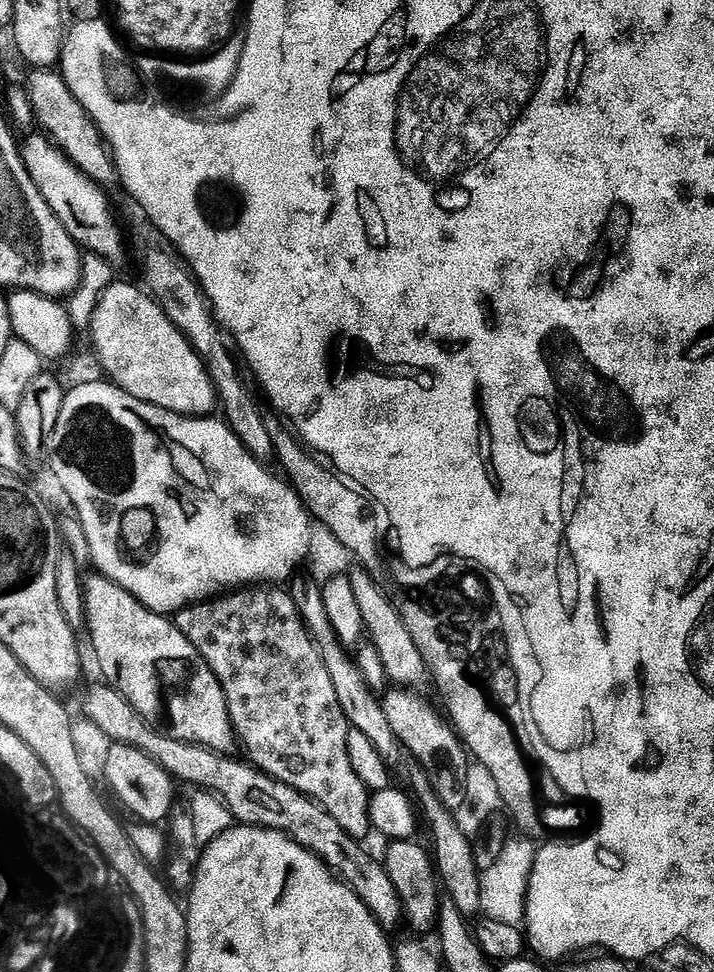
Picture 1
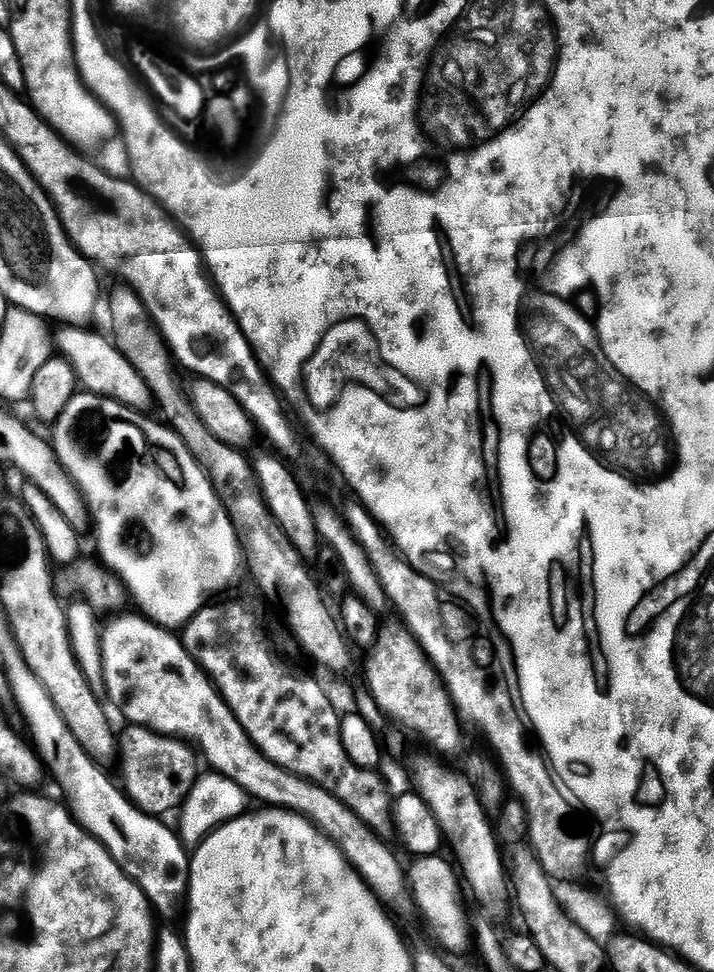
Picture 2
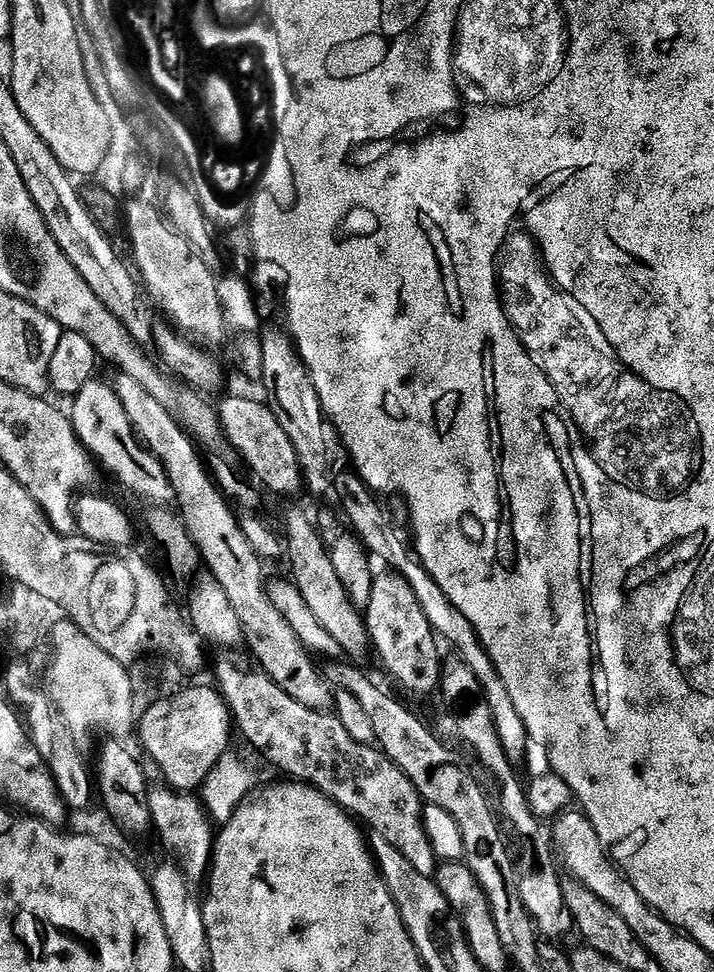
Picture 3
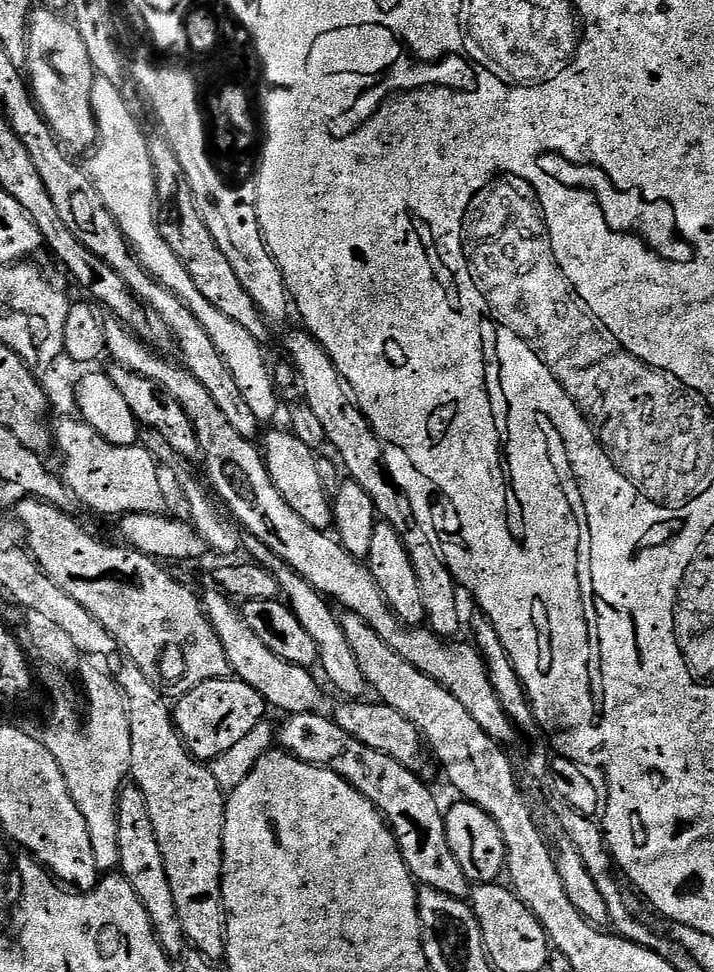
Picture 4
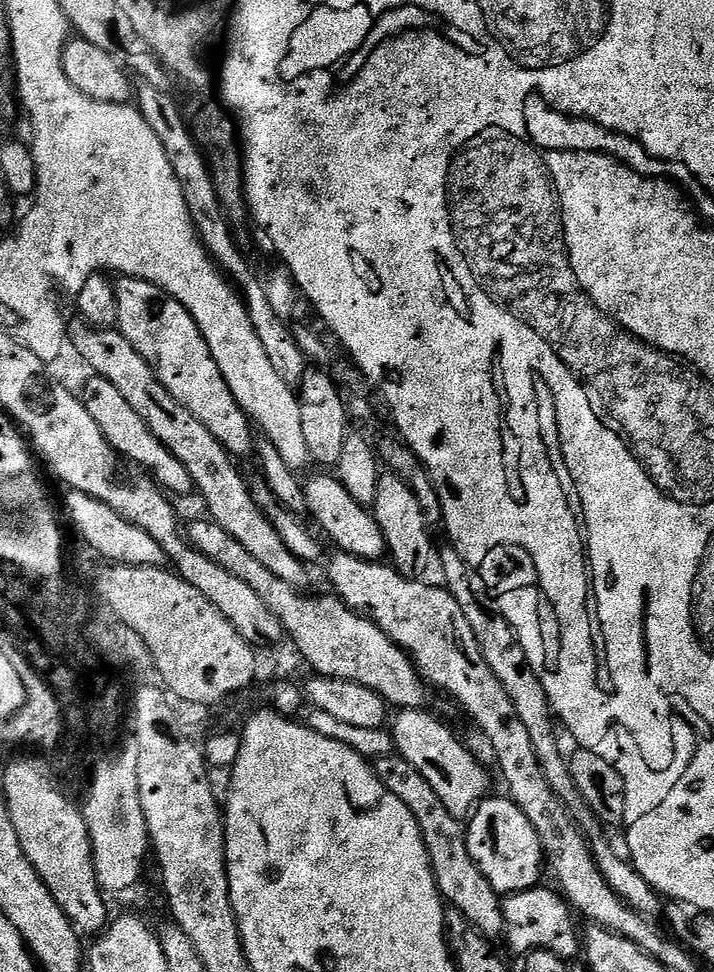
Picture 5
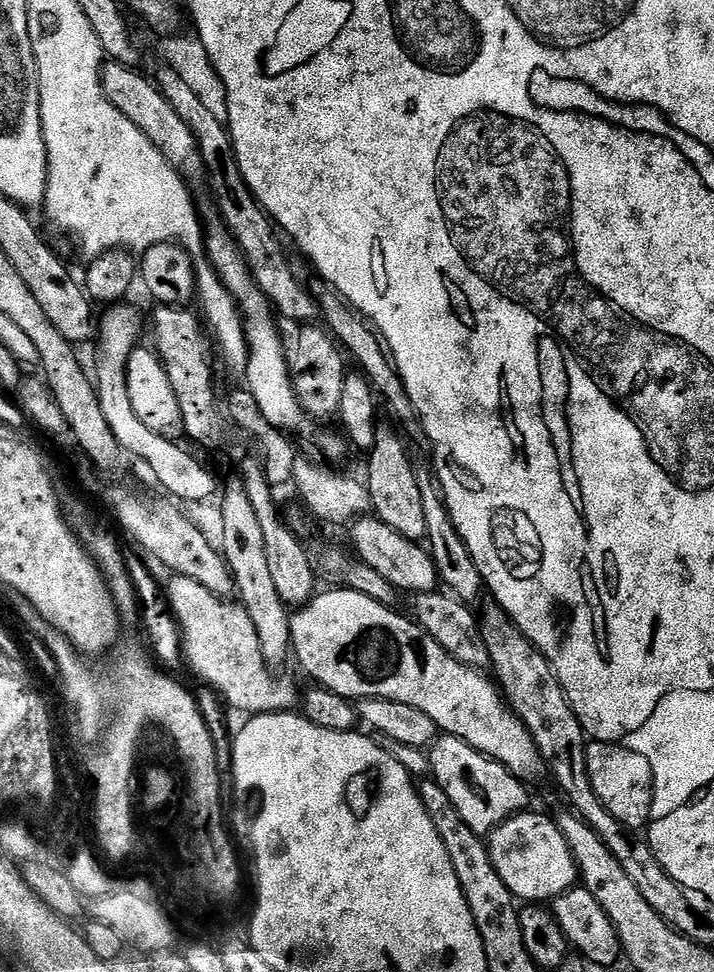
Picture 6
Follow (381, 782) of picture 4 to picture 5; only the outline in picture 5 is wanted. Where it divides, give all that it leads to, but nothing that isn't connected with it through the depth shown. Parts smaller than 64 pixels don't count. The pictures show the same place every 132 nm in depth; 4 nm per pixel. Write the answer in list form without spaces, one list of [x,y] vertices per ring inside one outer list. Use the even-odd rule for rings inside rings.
[[[399,756],[384,759],[380,764],[377,763],[376,769],[380,775],[384,776],[387,788],[402,802],[406,802],[407,808],[419,822],[424,832],[424,840],[429,849],[441,895],[457,911],[462,912],[468,923],[477,928],[485,939],[495,940],[494,938],[498,937],[501,939],[507,931],[504,902],[501,893],[490,885],[489,880],[474,862],[468,848],[467,829],[461,819],[450,814],[450,810],[434,792],[430,782],[423,778],[414,766]]]

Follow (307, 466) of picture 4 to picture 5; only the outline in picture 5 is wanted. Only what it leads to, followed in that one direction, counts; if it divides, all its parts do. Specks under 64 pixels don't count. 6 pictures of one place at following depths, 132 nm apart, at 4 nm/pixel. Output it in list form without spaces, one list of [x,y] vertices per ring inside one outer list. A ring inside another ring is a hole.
[[[316,476],[312,481],[304,484],[304,497],[308,499],[307,511],[312,512],[317,522],[325,534],[329,536],[337,545],[335,546],[341,552],[349,552],[350,555],[358,557],[360,560],[374,560],[377,562],[385,559],[386,541],[384,532],[381,530],[375,516],[365,505],[360,504],[354,498],[350,498],[350,490],[342,486],[342,482],[335,476]]]

